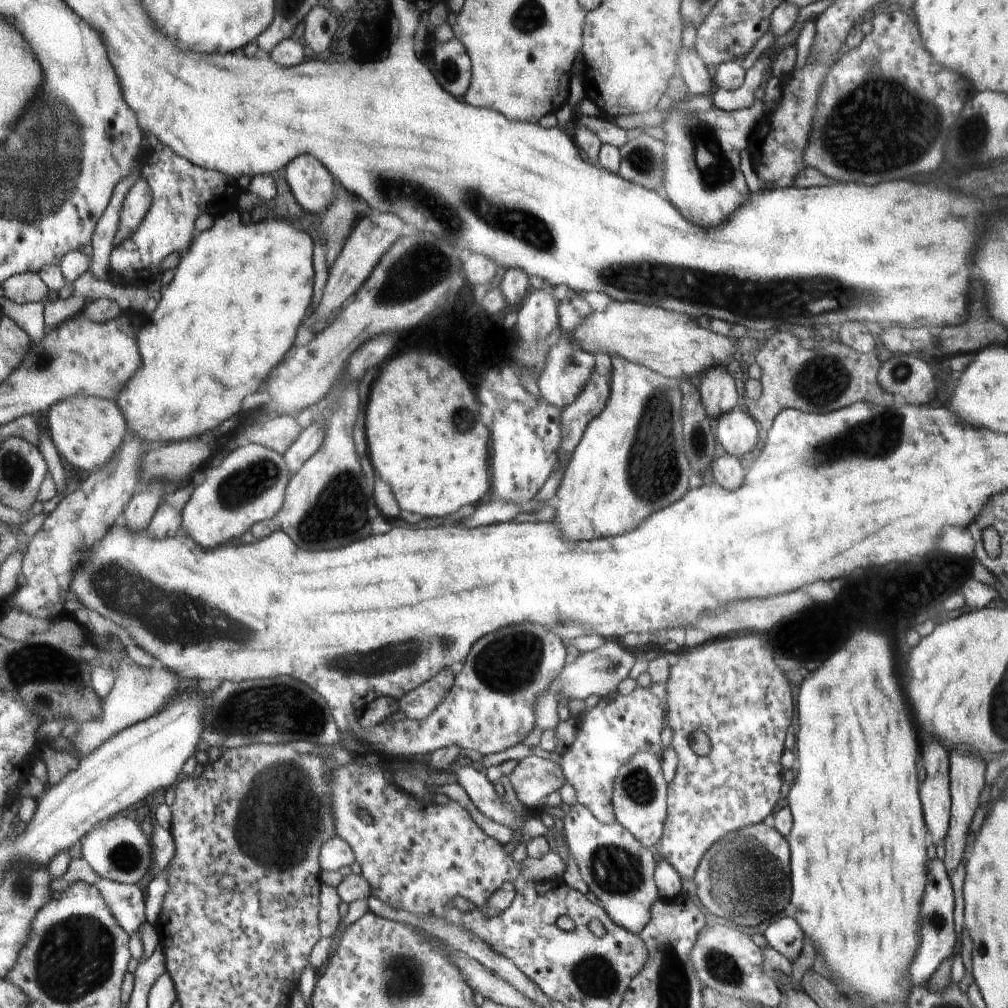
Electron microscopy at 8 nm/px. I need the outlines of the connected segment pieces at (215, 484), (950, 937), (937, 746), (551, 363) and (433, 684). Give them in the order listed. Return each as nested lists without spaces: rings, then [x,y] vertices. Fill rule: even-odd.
[[[256,443],[236,446],[218,465],[212,470],[205,467],[206,480],[195,486],[182,510],[181,531],[206,550],[224,545],[232,537],[240,538],[256,523],[278,515],[292,475],[280,453]]]
[[[940,859],[932,860],[927,864],[928,884],[926,894],[923,896],[923,907],[920,907],[920,928],[919,934],[923,936],[923,942],[916,951],[915,958],[909,968],[909,990],[912,987],[919,987],[924,982],[930,980],[930,976],[936,972],[940,966],[940,960],[946,960],[952,954],[954,948],[954,926],[952,926],[952,910],[954,910],[954,900],[952,900],[952,888],[948,882],[946,866]]]
[[[938,740],[928,744],[924,754],[926,776],[922,790],[922,804],[926,814],[926,824],[932,833],[935,846],[944,840],[948,830],[950,812],[951,778],[948,778],[948,752]]]
[[[563,331],[558,343],[549,348],[545,366],[541,375],[537,378],[541,396],[544,397],[544,400],[562,410],[562,412],[566,407],[571,406],[572,403],[578,400],[595,369],[594,355],[583,349],[578,343],[571,341],[567,334],[568,332]]]
[[[448,667],[440,671],[432,679],[428,679],[414,691],[407,692],[397,700],[399,710],[404,712],[406,719],[426,719],[438,708],[455,684],[458,667]]]

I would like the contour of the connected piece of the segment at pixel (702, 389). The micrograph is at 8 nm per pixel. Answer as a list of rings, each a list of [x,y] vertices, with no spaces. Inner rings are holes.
[[[722,367],[711,368],[704,375],[696,380],[701,405],[706,416],[712,423],[718,417],[736,409],[738,402],[738,392],[734,386],[734,380],[726,374]]]

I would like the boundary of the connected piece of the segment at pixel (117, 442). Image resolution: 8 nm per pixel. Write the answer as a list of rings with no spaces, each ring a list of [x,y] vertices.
[[[75,396],[52,407],[47,416],[49,434],[59,454],[80,470],[90,473],[110,463],[128,436],[126,413],[115,400]]]

